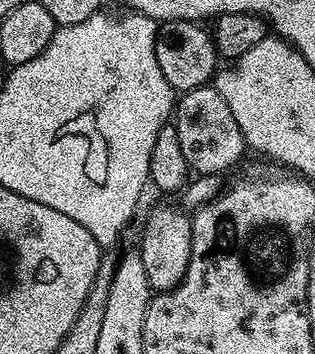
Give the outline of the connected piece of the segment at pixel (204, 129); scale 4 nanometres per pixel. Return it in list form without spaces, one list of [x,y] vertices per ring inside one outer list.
[[[219,88],[191,89],[179,100],[174,105],[174,124],[178,131],[178,144],[182,146],[182,155],[186,155],[189,170],[193,174],[226,172],[246,153],[246,146],[242,131],[238,131],[238,123],[234,123],[234,115],[230,115],[230,107],[226,107],[226,99]]]

